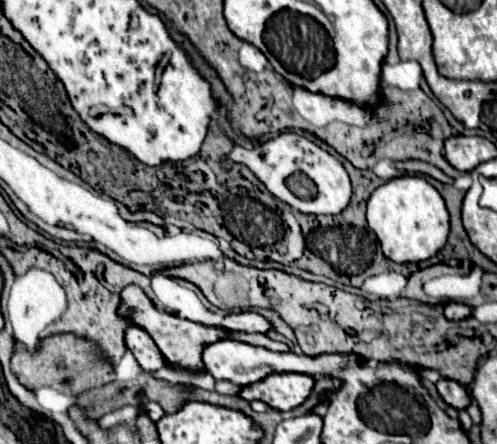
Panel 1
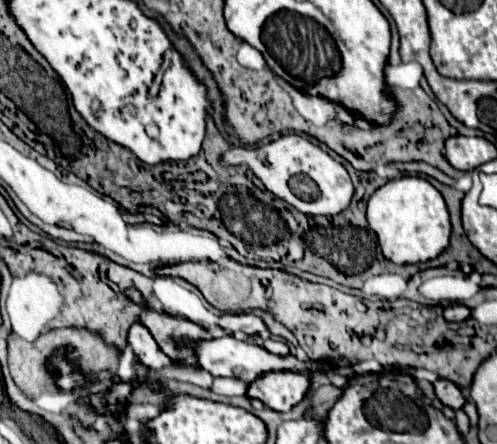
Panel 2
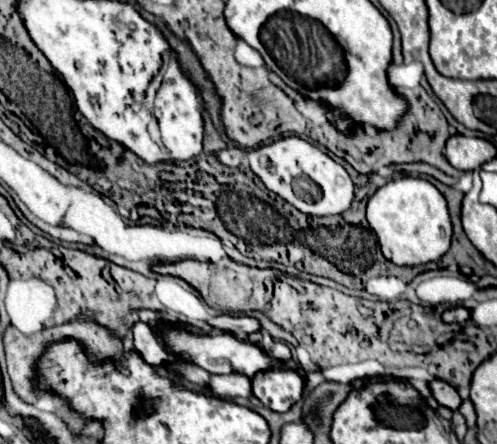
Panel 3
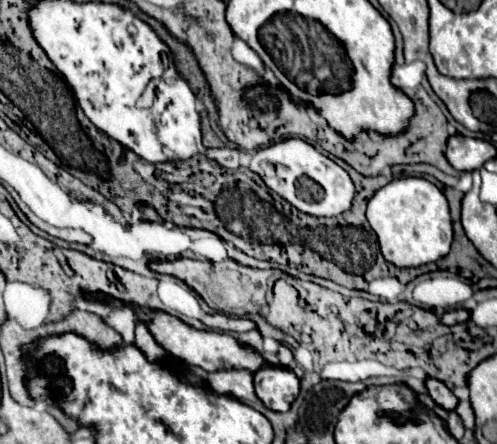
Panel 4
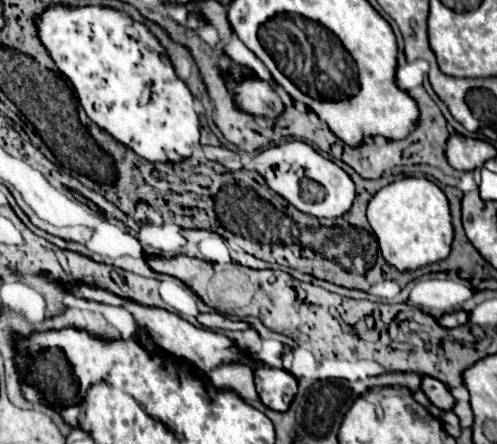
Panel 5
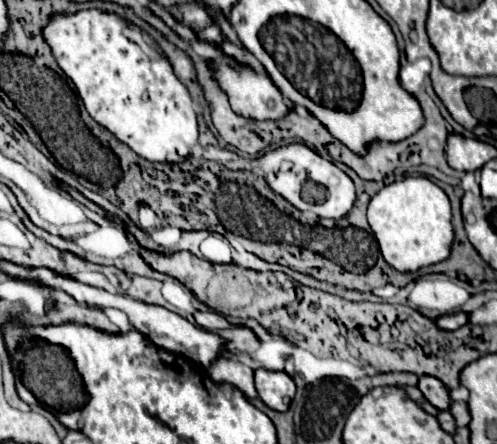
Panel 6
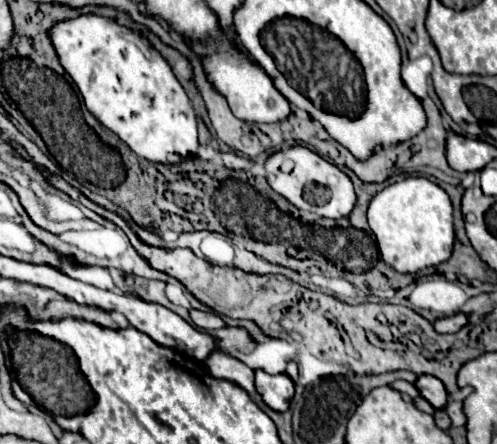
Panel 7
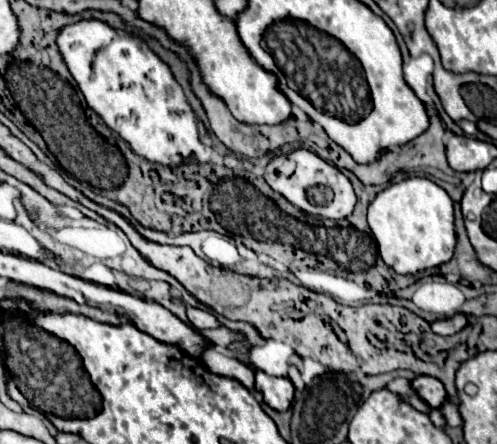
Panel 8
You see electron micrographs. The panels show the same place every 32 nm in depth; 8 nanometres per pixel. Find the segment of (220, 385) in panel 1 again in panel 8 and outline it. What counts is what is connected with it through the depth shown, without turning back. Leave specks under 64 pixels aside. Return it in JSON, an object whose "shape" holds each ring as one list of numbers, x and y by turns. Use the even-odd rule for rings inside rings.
{"shape":[[206,346,206,348,202,350,200,358,202,358,202,362,204,362,212,372,216,372,216,374,220,374,220,376,232,376,232,378,240,380,248,390,254,392,254,372,252,372,246,364,238,362,236,358,222,356,222,354,218,354,214,348,210,348,210,346]]}

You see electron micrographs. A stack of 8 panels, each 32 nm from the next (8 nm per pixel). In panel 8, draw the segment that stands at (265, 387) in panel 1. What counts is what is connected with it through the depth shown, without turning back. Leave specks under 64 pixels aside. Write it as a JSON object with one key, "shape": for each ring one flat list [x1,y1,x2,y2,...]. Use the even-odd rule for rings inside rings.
{"shape":[[256,370,256,390,262,394,262,400,278,412,288,410,294,398,294,386,288,378,270,376,262,370]]}

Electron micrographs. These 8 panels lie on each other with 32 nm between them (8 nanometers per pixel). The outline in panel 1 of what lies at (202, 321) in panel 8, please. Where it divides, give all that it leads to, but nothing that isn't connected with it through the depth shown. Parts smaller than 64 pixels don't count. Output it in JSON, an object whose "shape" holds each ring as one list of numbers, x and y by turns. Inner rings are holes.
{"shape":[[238,312,238,314,226,314,220,322,220,326,228,332,262,332,266,334,270,330,270,324,266,318,262,318,256,312]]}

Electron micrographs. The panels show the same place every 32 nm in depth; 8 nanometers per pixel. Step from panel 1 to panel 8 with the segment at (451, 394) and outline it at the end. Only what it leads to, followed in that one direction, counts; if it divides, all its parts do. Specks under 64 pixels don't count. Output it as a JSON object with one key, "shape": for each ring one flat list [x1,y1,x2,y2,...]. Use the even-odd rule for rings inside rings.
{"shape":[[416,376,410,386,414,388,414,392,430,406,430,408,440,408,440,404,446,398,444,386,440,384,440,380,432,378,432,376]]}

